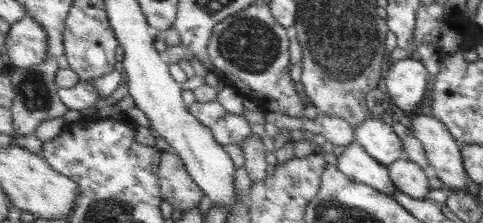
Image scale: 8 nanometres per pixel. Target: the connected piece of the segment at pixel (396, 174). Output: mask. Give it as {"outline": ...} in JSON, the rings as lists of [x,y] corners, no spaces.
{"outline":[[[403,158],[388,167],[389,175],[404,194],[412,198],[427,198],[432,188],[428,185],[428,177],[426,177],[424,169],[421,166]]]}

